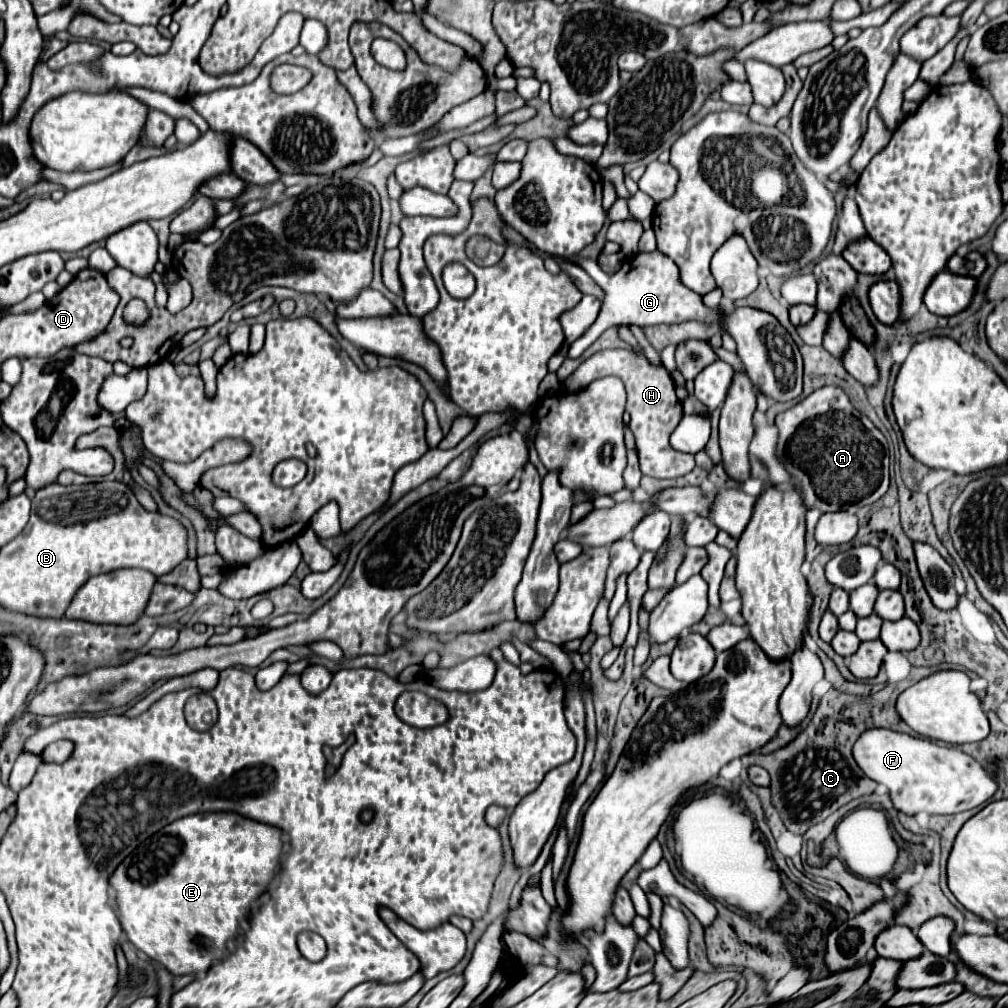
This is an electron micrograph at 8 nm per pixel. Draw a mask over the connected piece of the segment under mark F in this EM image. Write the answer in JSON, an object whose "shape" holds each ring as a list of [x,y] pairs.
{"shape":[[[889,728],[865,730],[853,746],[853,758],[871,780],[889,790],[893,806],[905,814],[957,814],[985,804],[997,790],[981,764],[965,752]]]}

